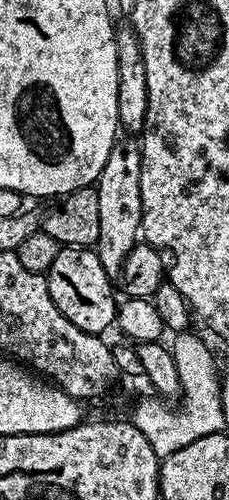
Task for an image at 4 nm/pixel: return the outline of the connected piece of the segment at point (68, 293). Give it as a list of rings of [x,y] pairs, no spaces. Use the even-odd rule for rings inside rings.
[[[85,246],[60,248],[45,277],[49,296],[53,296],[53,304],[57,304],[60,312],[73,324],[77,324],[81,332],[103,336],[106,335],[107,329],[115,326],[116,287],[113,285],[113,279],[106,275],[94,249]]]

